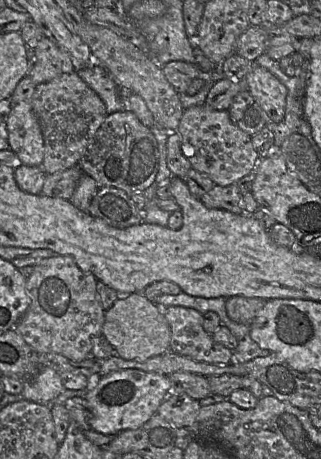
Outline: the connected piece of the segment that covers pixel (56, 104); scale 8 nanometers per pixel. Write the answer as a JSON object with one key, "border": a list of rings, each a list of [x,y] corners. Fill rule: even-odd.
{"border":[[[74,71],[36,85],[30,103],[42,129],[45,153],[41,167],[44,172],[55,174],[79,165],[81,156],[107,116],[102,99]]]}

